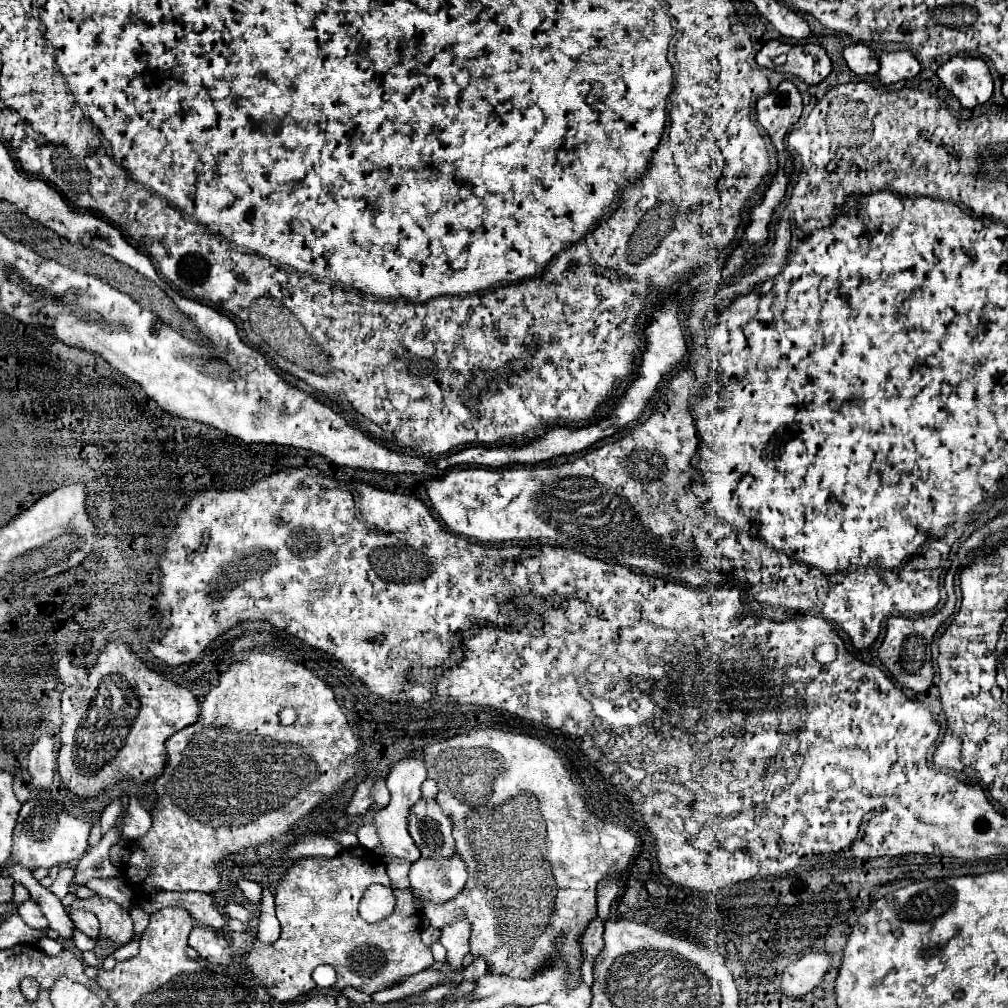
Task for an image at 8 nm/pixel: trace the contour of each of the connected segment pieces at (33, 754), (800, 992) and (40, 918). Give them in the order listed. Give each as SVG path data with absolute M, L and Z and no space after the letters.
M42 734L38 742L32 746L28 754L28 772L32 774L32 784L34 788L48 788L54 772L56 772L56 762L58 762L58 744L54 740L54 734Z
M818 950L802 956L798 962L790 964L782 974L782 992L788 996L806 996L812 992L826 972L830 970L832 954Z
M28 900L24 904L18 904L16 912L18 912L18 916L31 928L46 929L49 926L46 916L40 912L40 906L34 900Z

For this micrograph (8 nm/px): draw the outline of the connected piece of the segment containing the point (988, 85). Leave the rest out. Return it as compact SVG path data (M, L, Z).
M954 56L944 62L936 74L964 108L984 104L992 96L992 76L982 58Z

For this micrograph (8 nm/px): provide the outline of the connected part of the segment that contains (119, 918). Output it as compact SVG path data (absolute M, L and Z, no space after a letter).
M90 896L84 900L76 900L74 906L96 914L96 918L100 920L98 942L128 944L132 940L132 928L128 928L128 910L120 904L106 898Z

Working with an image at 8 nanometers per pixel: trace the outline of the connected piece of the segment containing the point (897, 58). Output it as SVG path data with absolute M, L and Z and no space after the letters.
M910 50L886 52L886 54L880 56L878 78L886 86L894 84L894 82L900 82L900 80L914 78L918 72L920 72L920 64Z

